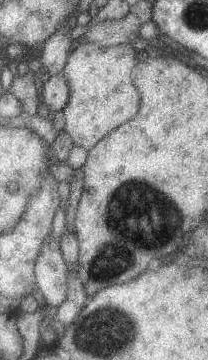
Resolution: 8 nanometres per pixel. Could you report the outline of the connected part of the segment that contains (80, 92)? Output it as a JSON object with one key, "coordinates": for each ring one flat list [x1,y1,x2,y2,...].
{"coordinates":[[81,40,77,42,71,51,71,56,64,73,71,83,71,100,66,108,67,126,66,132,72,138,75,145,84,146,87,150,97,145,111,130,119,128,127,120,131,120,139,112,139,90,133,84,131,72,139,62,139,51,127,43,103,47,100,44]]}

